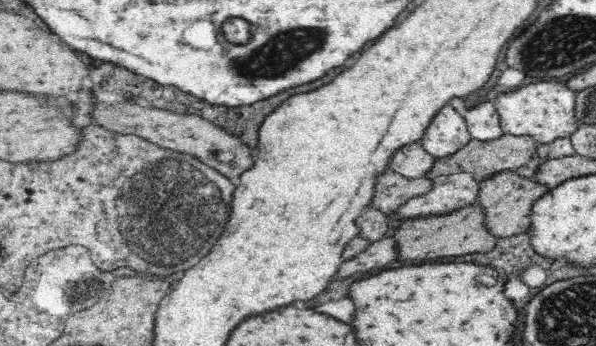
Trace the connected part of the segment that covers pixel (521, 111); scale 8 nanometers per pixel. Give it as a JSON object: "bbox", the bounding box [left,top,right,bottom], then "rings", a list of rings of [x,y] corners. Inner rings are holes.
{"bbox":[492,82,576,144],"rings":[[[538,82],[528,84],[516,92],[500,94],[492,101],[505,133],[514,136],[528,135],[537,143],[549,144],[556,138],[568,138],[576,130],[576,94],[575,90],[558,82]]]}

